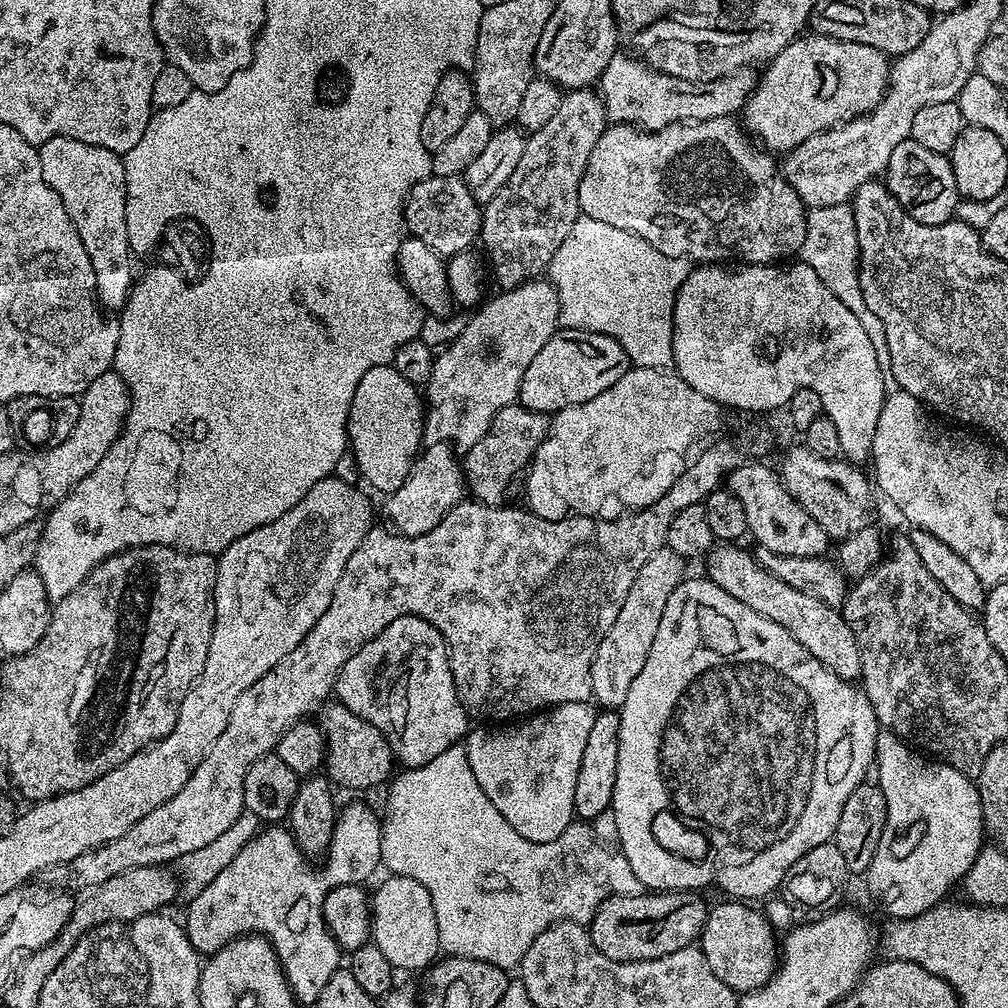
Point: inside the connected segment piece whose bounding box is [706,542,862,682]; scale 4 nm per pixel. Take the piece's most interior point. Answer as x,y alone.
822,629

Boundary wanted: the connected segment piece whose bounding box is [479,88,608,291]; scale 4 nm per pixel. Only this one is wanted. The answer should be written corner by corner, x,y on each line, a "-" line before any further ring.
575,88
561,97
557,113
542,129
529,133
517,169
481,213
480,244
499,289
508,291
539,277
553,260
581,213
578,186
607,125
599,93

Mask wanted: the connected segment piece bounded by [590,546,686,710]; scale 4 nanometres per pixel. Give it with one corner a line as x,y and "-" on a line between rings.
665,546
654,550
654,554
646,558
646,566
638,570
638,578
634,578
634,586
630,586
630,594
626,594
626,602
622,602
622,610
618,610
618,618
614,618
614,626
610,626
602,642
598,642
598,650
590,666
592,700
601,709
618,710
626,702
630,682
634,682
642,666
646,666
650,646
658,635
658,625
662,623
666,602
686,578
684,568
686,561

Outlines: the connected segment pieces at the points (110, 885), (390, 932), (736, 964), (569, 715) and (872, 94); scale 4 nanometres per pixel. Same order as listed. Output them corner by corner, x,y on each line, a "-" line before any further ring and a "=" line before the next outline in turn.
158,864
147,868
126,870
124,873
115,874
96,888
93,888
79,901
78,909
78,932
85,934
93,930
103,929
105,926
126,924
143,916
159,913
178,892
178,876
171,867
=
389,875
370,896
372,906
372,940
386,954
393,969
405,968
419,973
436,963
441,955
440,917
434,914
432,892
414,878
=
735,898
725,899
725,904
713,903
708,910
704,929
700,931
698,946
704,951
710,970
722,978
737,994
761,988
776,972
778,963
778,933
759,907
=
566,702
503,726
473,727
467,733
462,747
468,752
470,770
474,770
478,784
482,790
486,790
486,798
494,802
498,814
502,814
502,818
506,818
506,822
510,822
510,826
522,834
522,838
535,844
549,844
562,834
562,830
566,830
568,824
573,823
574,782
578,782
582,750
586,750
586,738
594,726
596,714
597,709
591,703
=
804,34
794,39
759,73
756,86
742,109
742,124
767,151
787,154
806,138
827,128
844,124
847,120
872,112
885,96
889,83
889,57
874,50
874,46
862,46
858,42
842,42
838,38

